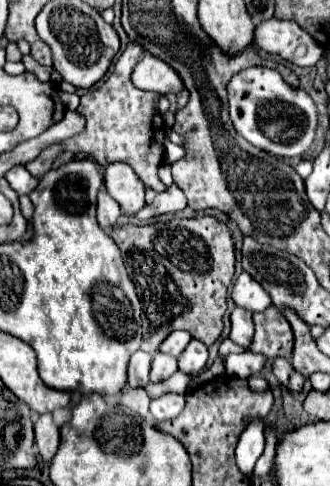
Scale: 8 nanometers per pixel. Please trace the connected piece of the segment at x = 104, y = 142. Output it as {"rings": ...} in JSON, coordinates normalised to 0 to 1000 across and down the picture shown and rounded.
{"rings":[[[388,91],[388,99],[352,123],[333,156],[297,181],[273,185],[267,193],[255,193],[242,202],[236,230],[261,243],[261,267],[236,280],[194,288],[188,296],[158,296],[152,305],[133,305],[115,325],[73,337],[73,346],[103,366],[133,362],[158,346],[158,329],[182,313],[212,309],[218,317],[285,321],[309,342],[327,342],[333,333],[388,333],[448,387],[461,387],[467,395],[497,395],[503,383],[479,366],[479,346],[485,346],[491,321],[497,321],[491,292],[497,292],[503,267],[497,267],[491,239],[473,226],[479,193],[430,189],[394,169],[394,148],[406,144],[406,132],[424,123],[430,111],[436,107],[430,107],[430,99],[418,99],[418,91]]]}

